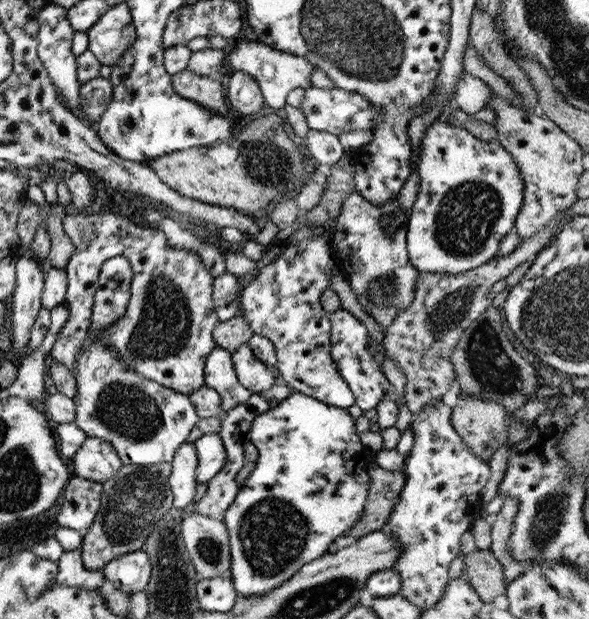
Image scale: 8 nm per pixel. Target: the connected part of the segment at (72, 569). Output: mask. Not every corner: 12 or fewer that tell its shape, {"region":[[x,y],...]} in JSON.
{"region":[[80,549],[62,551],[56,586],[97,589],[97,570],[86,569]]}

